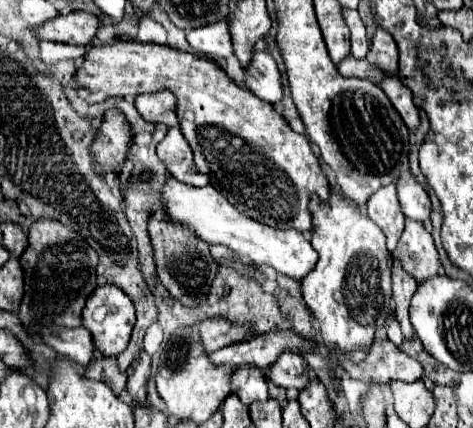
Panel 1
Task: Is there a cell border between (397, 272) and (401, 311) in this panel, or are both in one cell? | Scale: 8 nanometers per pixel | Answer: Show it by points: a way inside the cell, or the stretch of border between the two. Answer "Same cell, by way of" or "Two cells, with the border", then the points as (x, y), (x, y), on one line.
Same cell, by way of (399, 291)

